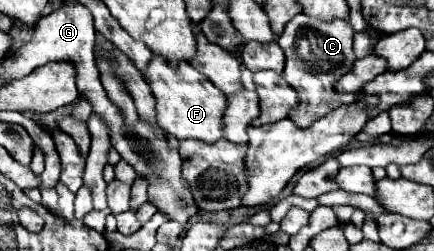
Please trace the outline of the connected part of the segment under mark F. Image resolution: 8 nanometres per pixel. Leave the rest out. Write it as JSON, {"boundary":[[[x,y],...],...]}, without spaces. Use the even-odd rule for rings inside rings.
{"boundary":[[[159,55],[151,57],[151,63],[141,71],[143,79],[151,87],[151,93],[155,97],[155,111],[157,111],[157,123],[161,129],[165,129],[175,139],[201,139],[207,143],[215,143],[223,137],[223,111],[225,111],[225,95],[219,91],[203,73],[195,71],[187,61],[179,61],[175,69],[169,67],[167,59],[161,59]]]}

